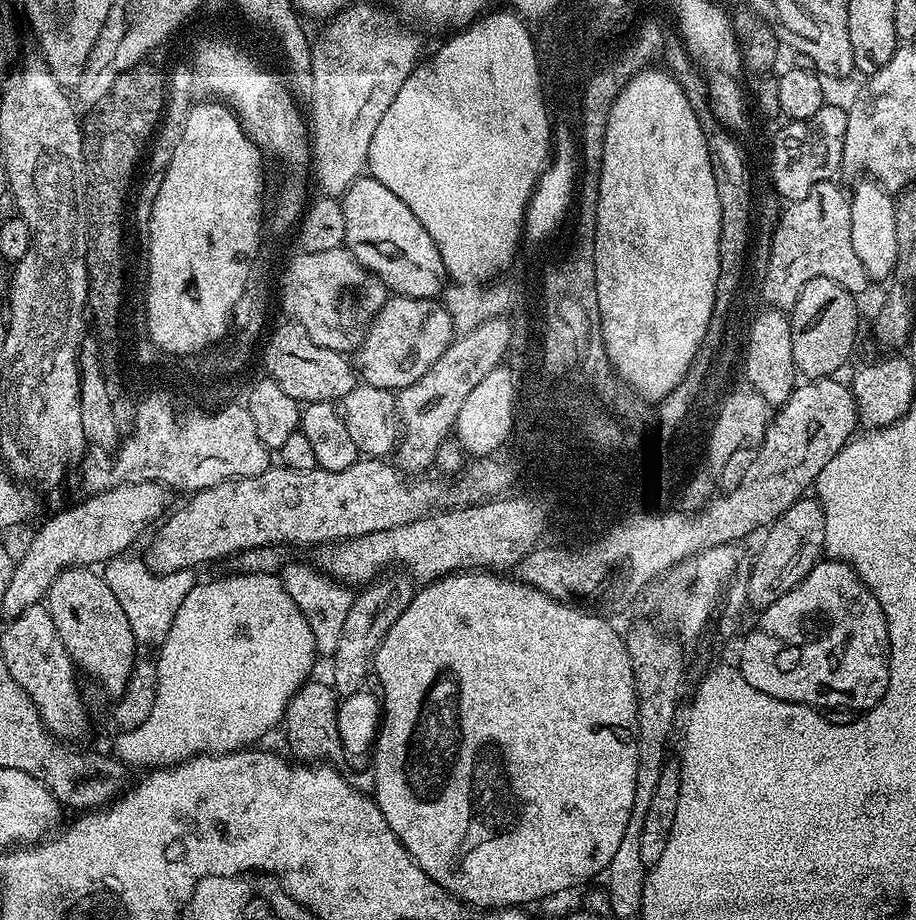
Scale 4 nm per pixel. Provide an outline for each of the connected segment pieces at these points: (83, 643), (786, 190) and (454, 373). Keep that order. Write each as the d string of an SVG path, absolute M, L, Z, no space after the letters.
M85 565L68 568L51 584L46 605L75 665L82 672L94 676L112 698L118 698L125 690L138 659L138 641L103 575Z
M826 102L820 107L818 114L799 122L789 123L781 135L776 137L776 143L773 146L772 178L777 193L785 201L791 202L806 198L806 194L810 194L810 190L814 190L818 182L832 180L835 172L841 171L847 121L848 113L843 107L840 109L838 105Z
M508 318L486 319L474 330L455 337L422 378L399 390L396 409L400 415L402 435L396 445L394 460L401 472L424 474L427 468L433 467L435 454L455 429L458 410L462 410L470 390L474 390L476 382L482 381L487 372L493 370L500 358L509 355L511 344L512 324Z

